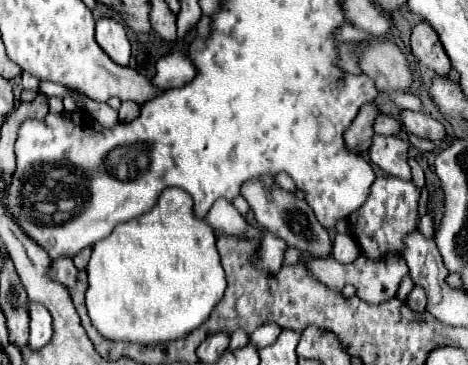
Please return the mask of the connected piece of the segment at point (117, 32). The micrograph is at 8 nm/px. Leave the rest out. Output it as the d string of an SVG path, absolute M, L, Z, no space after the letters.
M101 18L97 20L95 28L95 38L97 44L105 50L105 54L121 66L129 64L131 58L131 44L125 32L125 26L113 18Z

